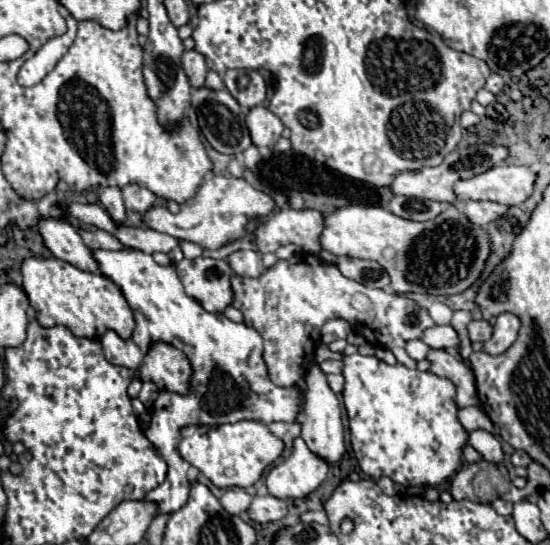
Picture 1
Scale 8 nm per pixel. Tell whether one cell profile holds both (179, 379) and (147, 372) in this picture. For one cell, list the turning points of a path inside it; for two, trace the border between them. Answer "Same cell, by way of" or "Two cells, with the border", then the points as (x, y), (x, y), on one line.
Same cell, by way of (169, 377)

